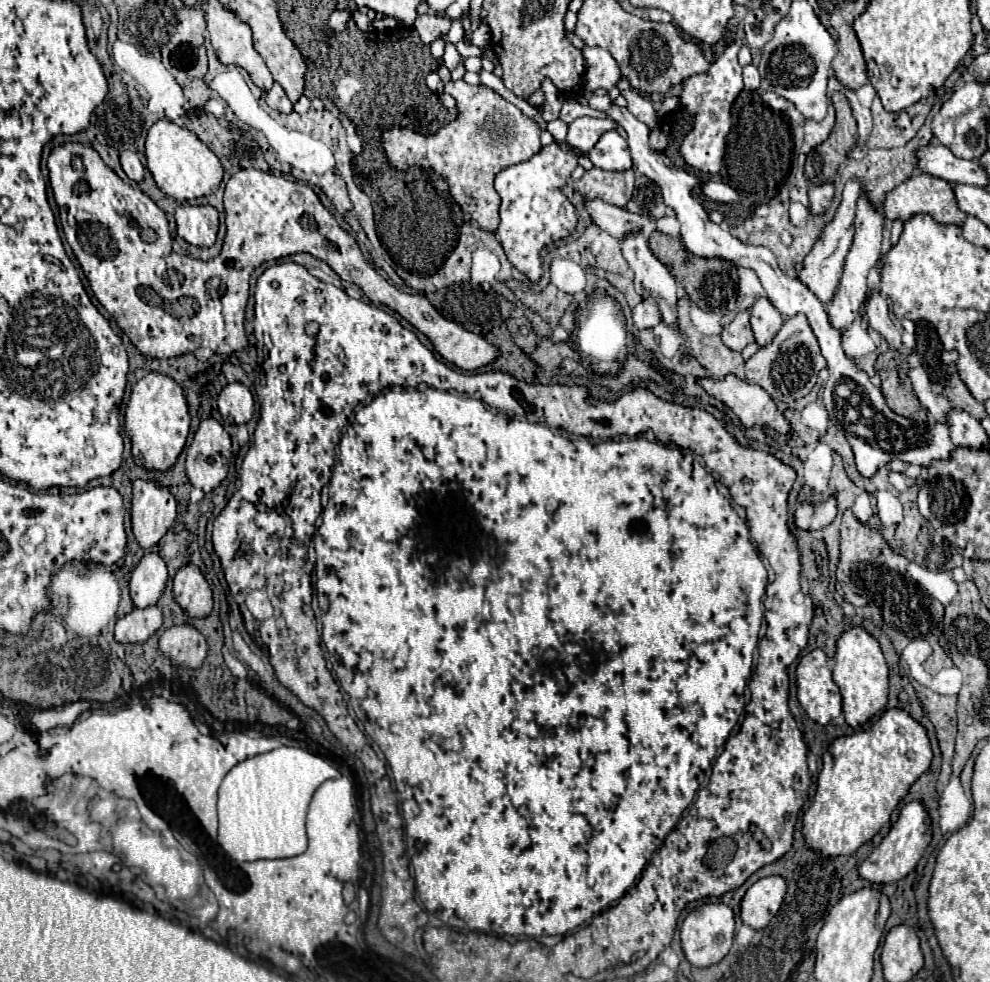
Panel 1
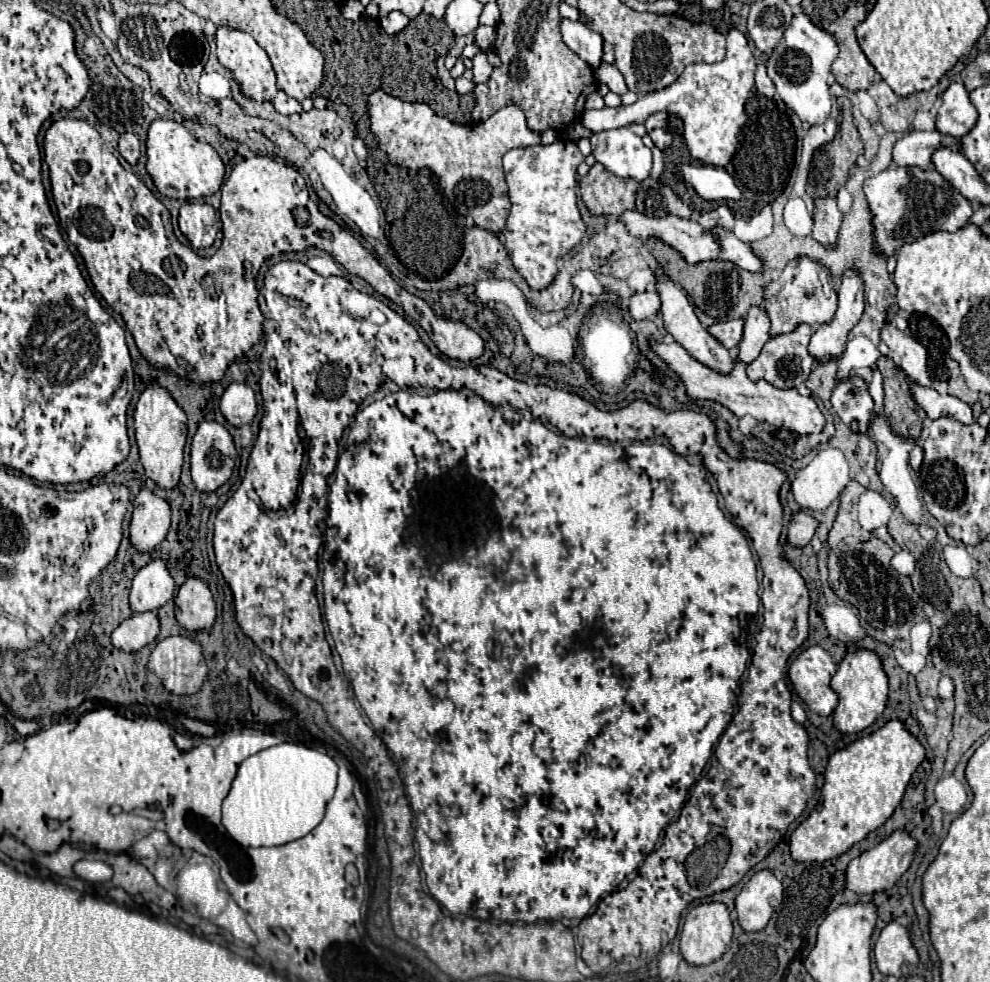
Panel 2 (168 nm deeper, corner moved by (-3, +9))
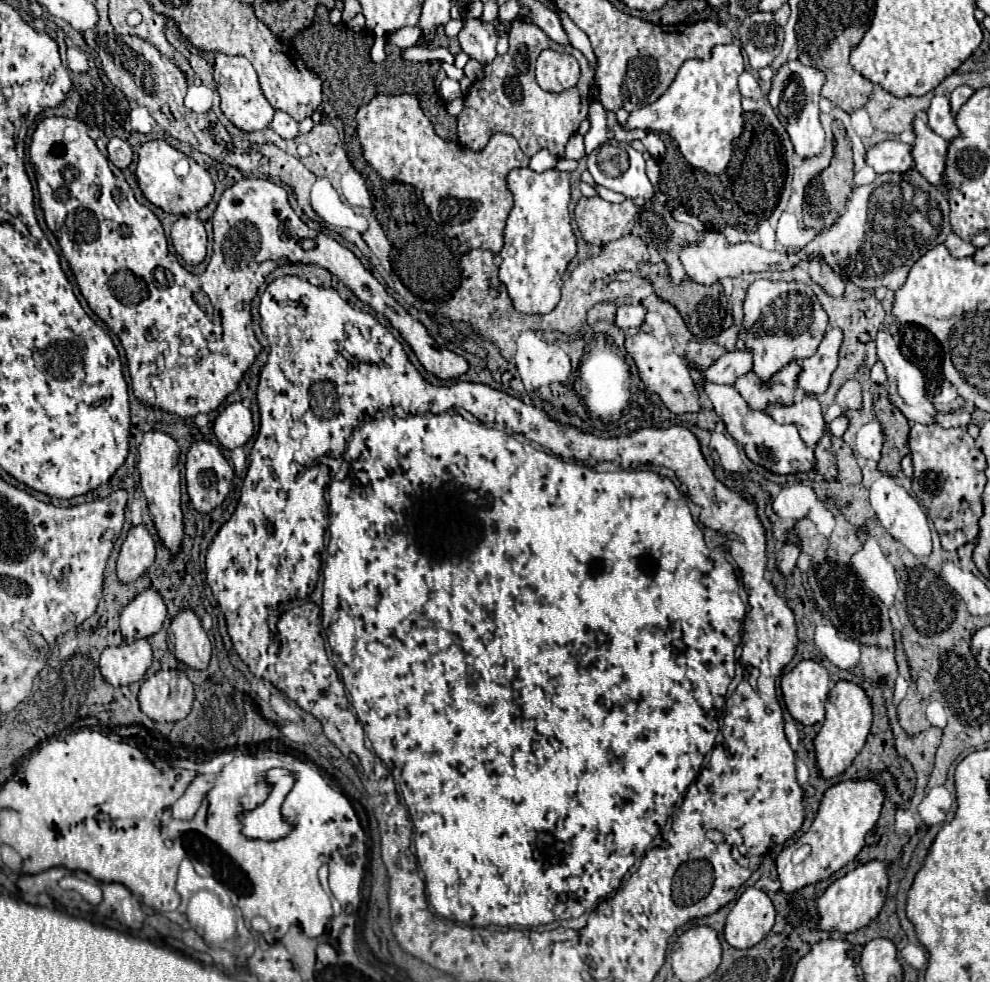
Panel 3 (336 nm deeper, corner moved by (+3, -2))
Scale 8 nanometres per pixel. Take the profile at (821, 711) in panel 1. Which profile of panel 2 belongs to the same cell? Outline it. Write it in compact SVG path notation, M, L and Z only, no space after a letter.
M809 646L789 668L789 678L801 700L819 716L829 716L839 704L837 692L831 688L831 678L837 666L827 650Z

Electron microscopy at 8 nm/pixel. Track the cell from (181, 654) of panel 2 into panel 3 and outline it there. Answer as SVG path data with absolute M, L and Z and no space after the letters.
M161 671L141 685L141 711L157 721L171 723L189 715L193 703L193 685L181 671Z

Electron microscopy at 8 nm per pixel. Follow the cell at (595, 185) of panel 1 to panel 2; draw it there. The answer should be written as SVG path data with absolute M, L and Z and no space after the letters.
M595 162L587 176L579 180L583 202L591 214L619 216L621 212L635 208L637 188L639 182L633 178L619 178L599 162Z

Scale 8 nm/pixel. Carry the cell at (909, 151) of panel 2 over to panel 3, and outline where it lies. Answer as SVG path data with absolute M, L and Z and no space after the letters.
M881 141L867 149L865 163L875 169L875 173L903 173L913 167L911 159L911 145L899 141Z

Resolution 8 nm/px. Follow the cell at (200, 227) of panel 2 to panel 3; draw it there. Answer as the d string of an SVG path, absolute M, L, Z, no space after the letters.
M197 215L179 217L171 227L171 241L185 263L199 265L205 259L207 233Z

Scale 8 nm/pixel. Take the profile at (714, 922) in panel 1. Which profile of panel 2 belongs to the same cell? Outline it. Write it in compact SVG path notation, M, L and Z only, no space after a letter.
M721 902L699 904L699 906L691 908L687 918L685 918L681 940L679 940L681 956L693 966L711 964L725 954L725 950L731 942L731 936L733 936L733 922L731 922L731 916L729 916L729 908Z

